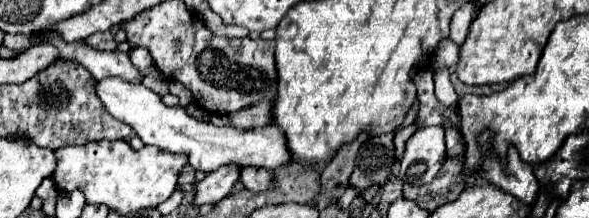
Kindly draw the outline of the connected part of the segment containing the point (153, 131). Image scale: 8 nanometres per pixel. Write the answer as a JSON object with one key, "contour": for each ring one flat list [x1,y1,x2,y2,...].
{"contour":[[105,77,97,81,97,97,111,113,111,117,133,127,133,131,141,137,145,145,155,145,171,153,185,153,189,157,189,165,205,173,211,173,227,163,239,163,243,167,251,165,275,171,293,161,285,133,277,125,267,125,257,129,215,127,211,123,193,119,183,107,167,107,157,93,149,91,141,83,131,83,121,77]]}

